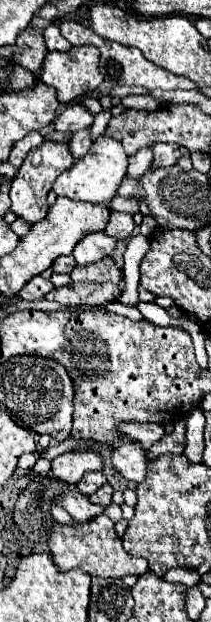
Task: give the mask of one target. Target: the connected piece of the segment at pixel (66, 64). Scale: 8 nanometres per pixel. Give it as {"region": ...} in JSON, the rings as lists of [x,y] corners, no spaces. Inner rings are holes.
{"region":[[[94,45],[72,47],[64,53],[52,51],[44,59],[40,79],[56,89],[60,103],[70,105],[104,81],[98,71],[98,57],[100,51]]]}

